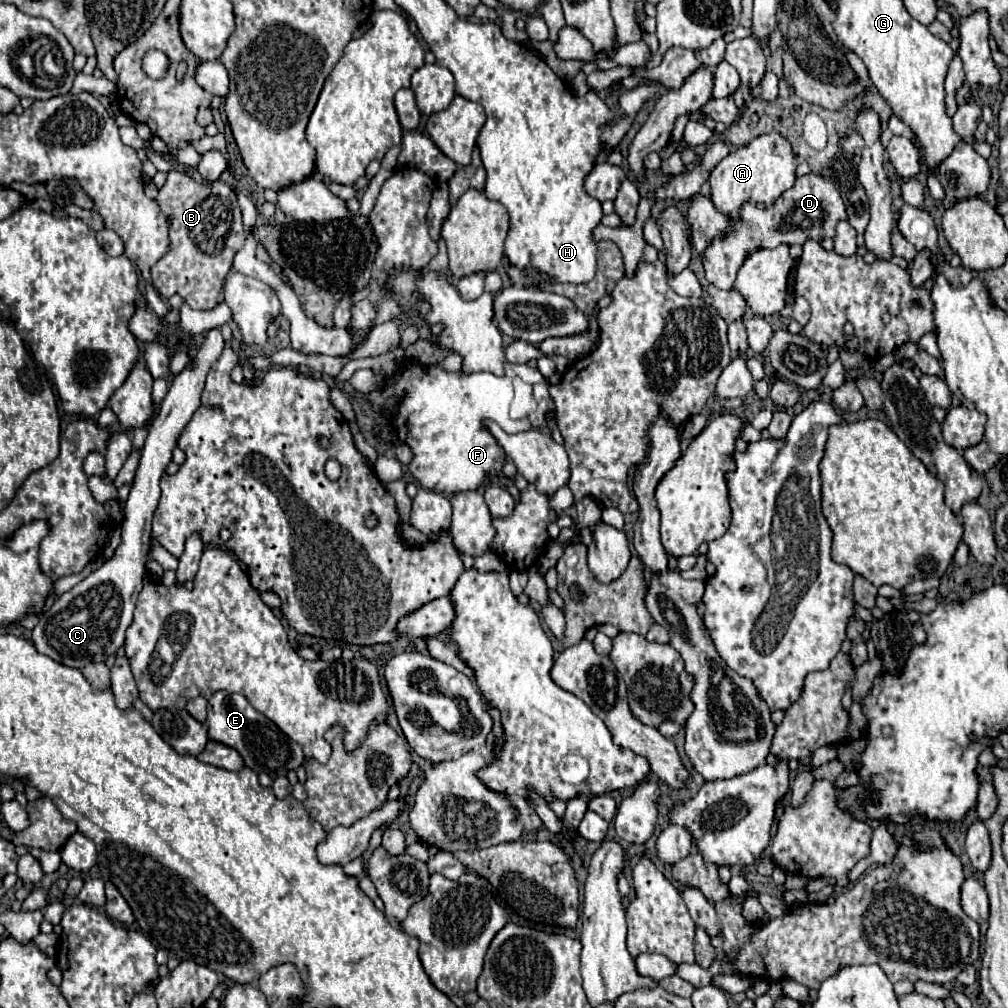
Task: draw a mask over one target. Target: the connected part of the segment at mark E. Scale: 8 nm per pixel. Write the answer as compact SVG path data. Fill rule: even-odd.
M218 691L208 701L208 719L206 719L210 739L234 747L244 757L246 767L256 773L266 773L272 779L284 777L290 769L298 769L304 763L304 751L294 743L286 733L282 733L272 721L258 713L244 695Z

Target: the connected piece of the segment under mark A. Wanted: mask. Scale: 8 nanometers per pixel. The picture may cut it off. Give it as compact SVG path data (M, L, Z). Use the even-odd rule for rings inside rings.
M772 131L756 137L744 147L734 149L726 159L722 159L712 171L712 201L718 211L728 217L738 217L740 203L754 201L756 205L772 205L786 189L790 189L796 181L796 155L786 137Z

